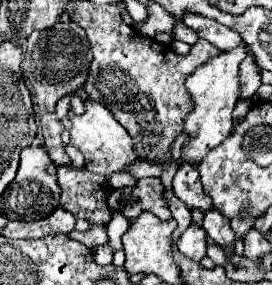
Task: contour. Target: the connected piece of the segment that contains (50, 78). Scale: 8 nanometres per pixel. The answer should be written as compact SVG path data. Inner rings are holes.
M58 22L58 26L52 26L50 30L32 32L28 36L28 46L26 46L24 62L22 62L22 74L34 88L34 96L36 96L36 102L40 108L38 122L40 122L40 132L44 138L44 148L56 166L70 164L70 158L66 156L64 144L60 140L62 124L58 122L58 118L54 114L54 106L56 106L58 98L84 86L90 62L92 62L92 54L90 54L88 38L86 38L84 30L74 22Z

